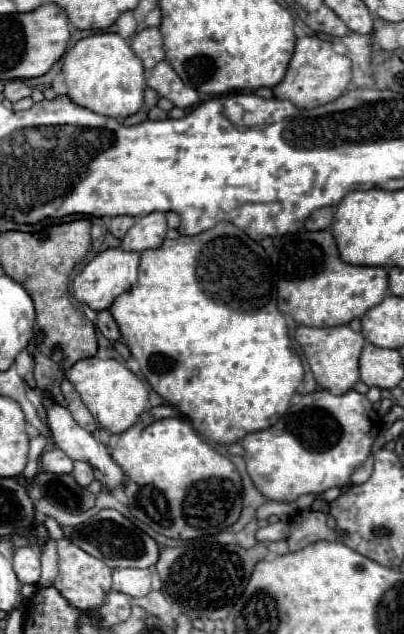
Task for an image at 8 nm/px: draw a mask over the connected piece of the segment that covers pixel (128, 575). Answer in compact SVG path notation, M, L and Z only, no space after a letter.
M141 568L113 570L113 590L127 596L147 596L151 590L151 572Z

